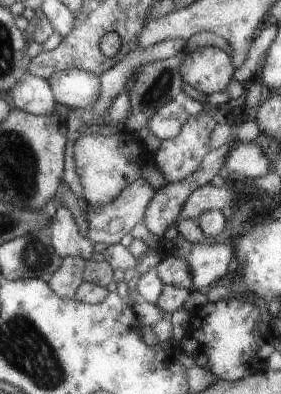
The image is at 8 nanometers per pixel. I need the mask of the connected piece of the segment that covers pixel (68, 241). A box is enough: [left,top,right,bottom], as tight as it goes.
[48,198,96,260]

